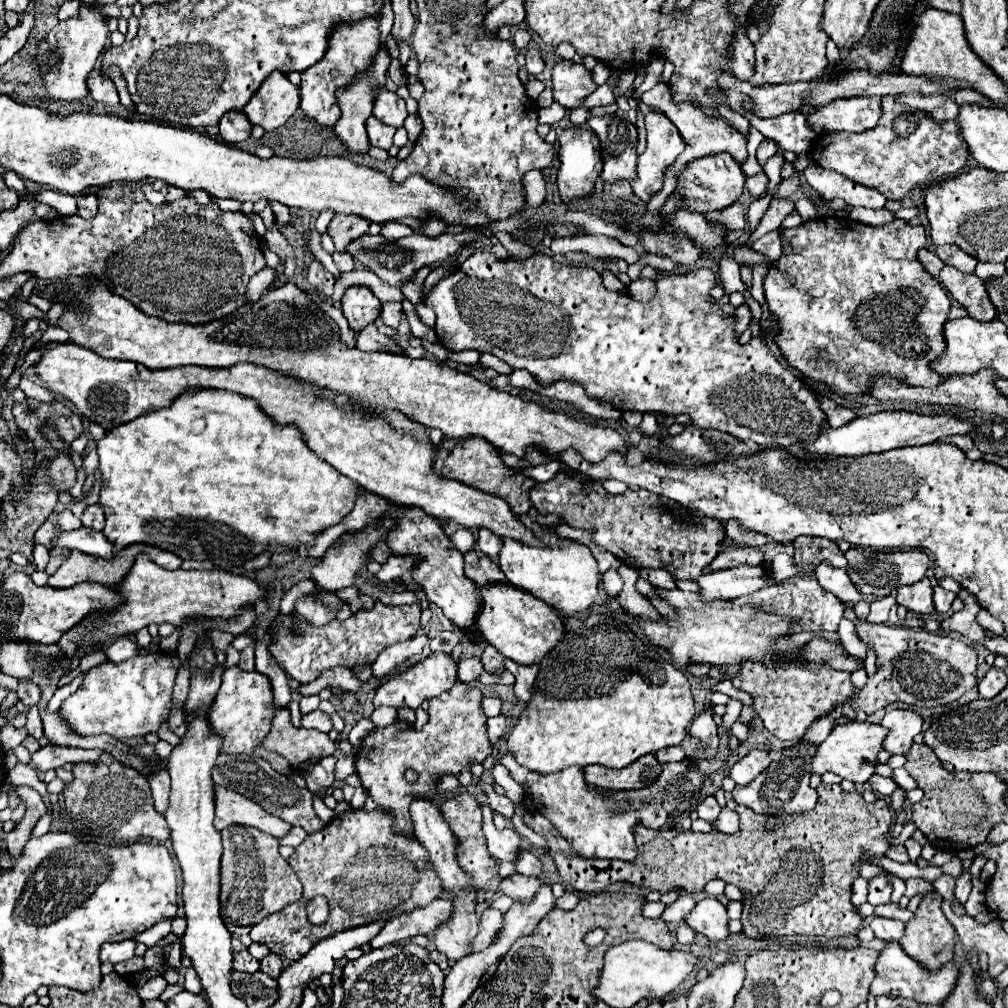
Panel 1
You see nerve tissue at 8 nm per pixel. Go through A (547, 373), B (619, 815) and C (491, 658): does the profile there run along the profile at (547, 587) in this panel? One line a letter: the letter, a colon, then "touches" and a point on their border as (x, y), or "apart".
A: apart
B: apart
C: apart

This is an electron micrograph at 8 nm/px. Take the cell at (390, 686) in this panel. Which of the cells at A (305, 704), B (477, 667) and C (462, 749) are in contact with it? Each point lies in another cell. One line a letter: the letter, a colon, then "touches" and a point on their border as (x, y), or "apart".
A: apart
B: touches (457, 671)
C: touches (444, 691)

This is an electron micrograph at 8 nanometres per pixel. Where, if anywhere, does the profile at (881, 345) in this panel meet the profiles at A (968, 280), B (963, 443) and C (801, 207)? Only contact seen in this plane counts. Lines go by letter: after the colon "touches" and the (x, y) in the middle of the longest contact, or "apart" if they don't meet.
A: touches (945, 289)
B: apart
C: touches (813, 220)

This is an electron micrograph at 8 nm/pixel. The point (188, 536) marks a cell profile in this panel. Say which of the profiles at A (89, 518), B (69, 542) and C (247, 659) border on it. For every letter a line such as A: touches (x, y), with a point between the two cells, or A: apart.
A: touches (104, 515)
B: touches (109, 539)
C: apart

